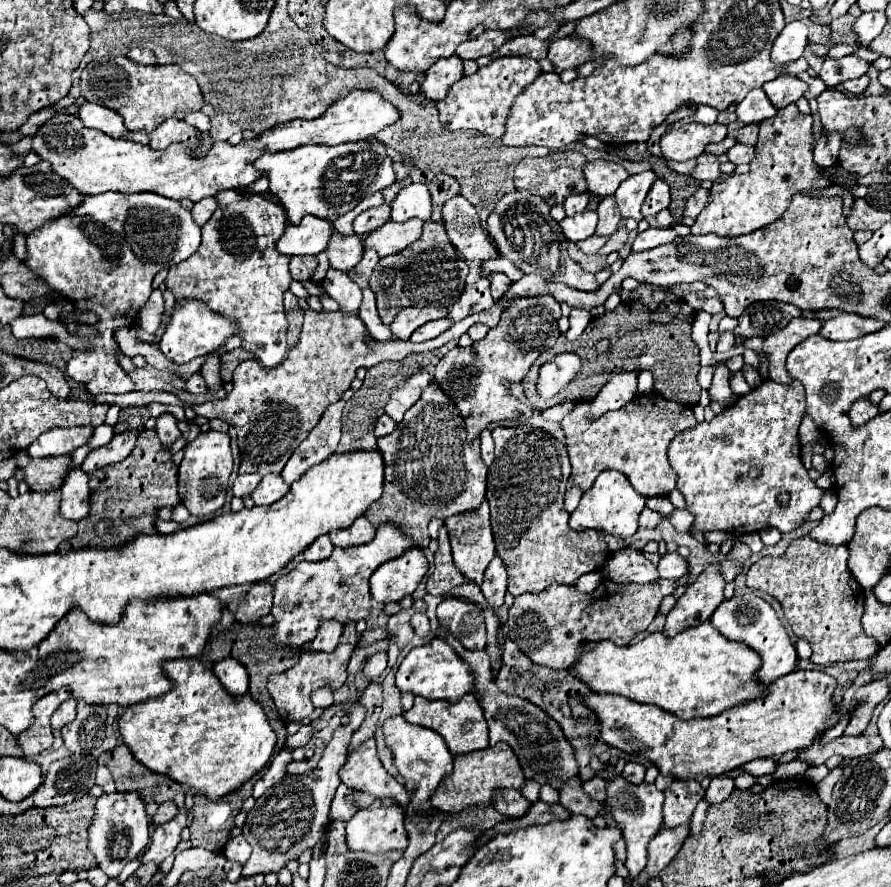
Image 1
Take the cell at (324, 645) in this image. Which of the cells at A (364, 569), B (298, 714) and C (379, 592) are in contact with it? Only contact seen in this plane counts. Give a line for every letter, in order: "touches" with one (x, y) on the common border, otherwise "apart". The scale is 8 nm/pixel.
A: touches (321, 624)
B: touches (327, 652)
C: apart

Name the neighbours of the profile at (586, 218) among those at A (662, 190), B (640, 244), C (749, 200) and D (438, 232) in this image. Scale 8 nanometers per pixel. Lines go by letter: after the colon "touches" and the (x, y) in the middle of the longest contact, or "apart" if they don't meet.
A: apart
B: apart
C: apart
D: apart

